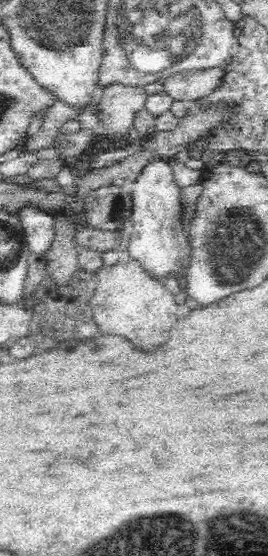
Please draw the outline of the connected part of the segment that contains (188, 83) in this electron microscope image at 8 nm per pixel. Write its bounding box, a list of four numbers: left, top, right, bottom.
[162,66,225,103]

